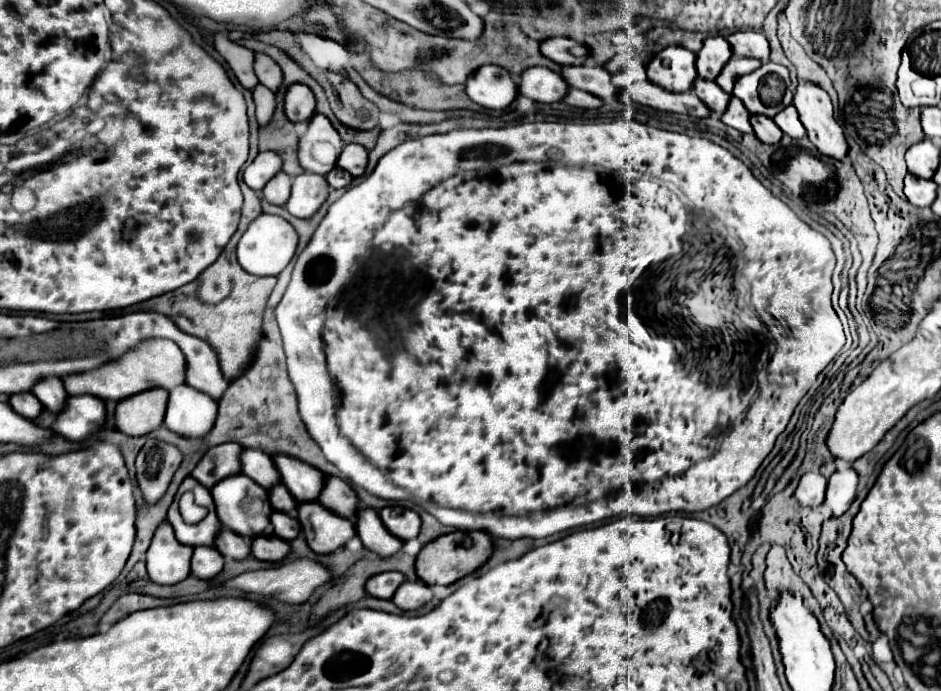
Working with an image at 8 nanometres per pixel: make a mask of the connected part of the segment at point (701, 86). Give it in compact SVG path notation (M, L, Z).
M698 77L696 81L694 81L694 93L714 111L714 113L724 113L726 111L726 107L728 107L728 101L730 101L730 95L724 91L724 89L720 89L714 81L706 81L706 79L702 79L702 77Z

